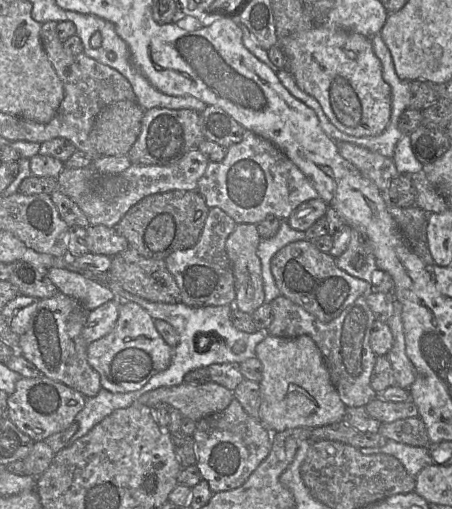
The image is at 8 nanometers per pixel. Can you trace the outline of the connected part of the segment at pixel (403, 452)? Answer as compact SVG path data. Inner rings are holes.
M388 440L381 447L364 447L359 451L364 455L387 454L395 457L405 468L407 473L415 478L420 470L428 465L426 447L411 446Z

